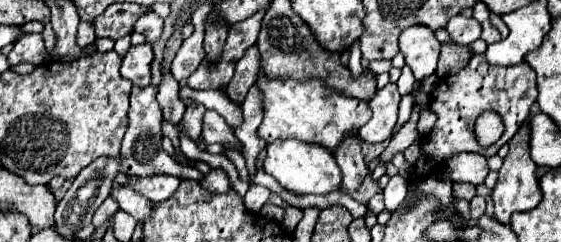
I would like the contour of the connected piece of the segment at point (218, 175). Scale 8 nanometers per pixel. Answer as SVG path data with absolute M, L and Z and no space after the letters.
M212 170L210 174L204 176L204 180L202 180L200 184L202 184L206 190L218 192L218 194L230 190L230 182L228 182L228 176L226 176L224 170Z

